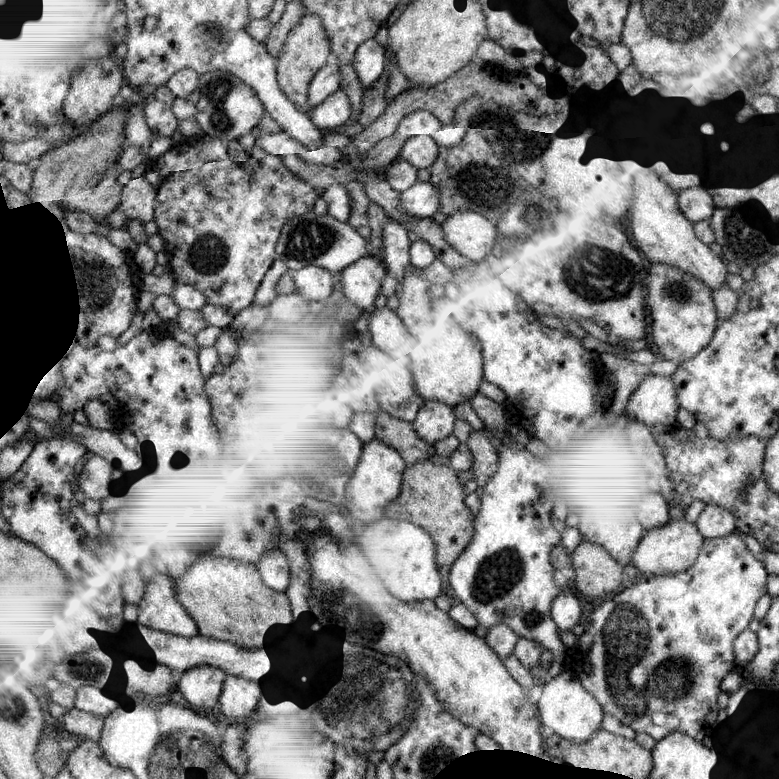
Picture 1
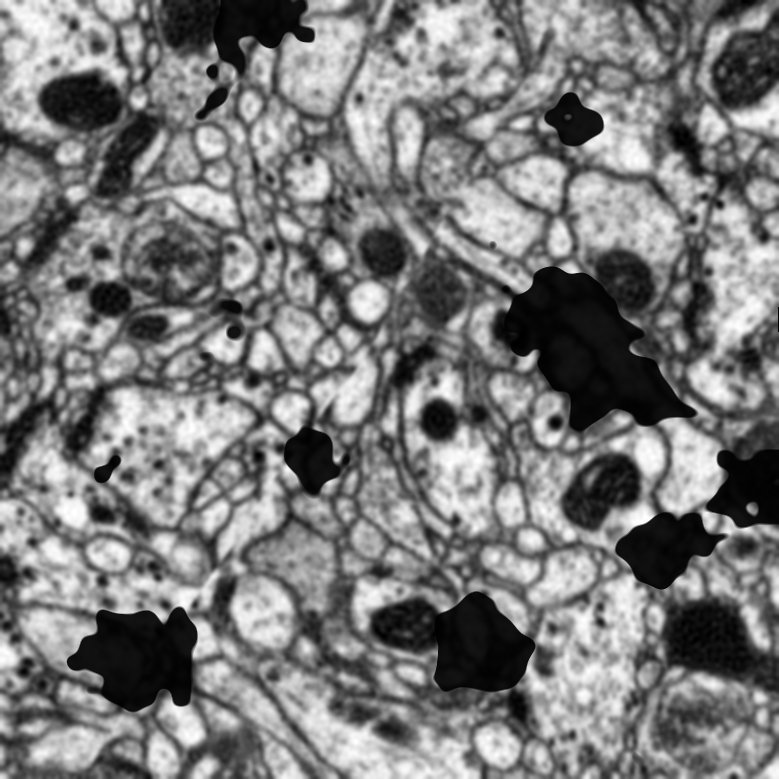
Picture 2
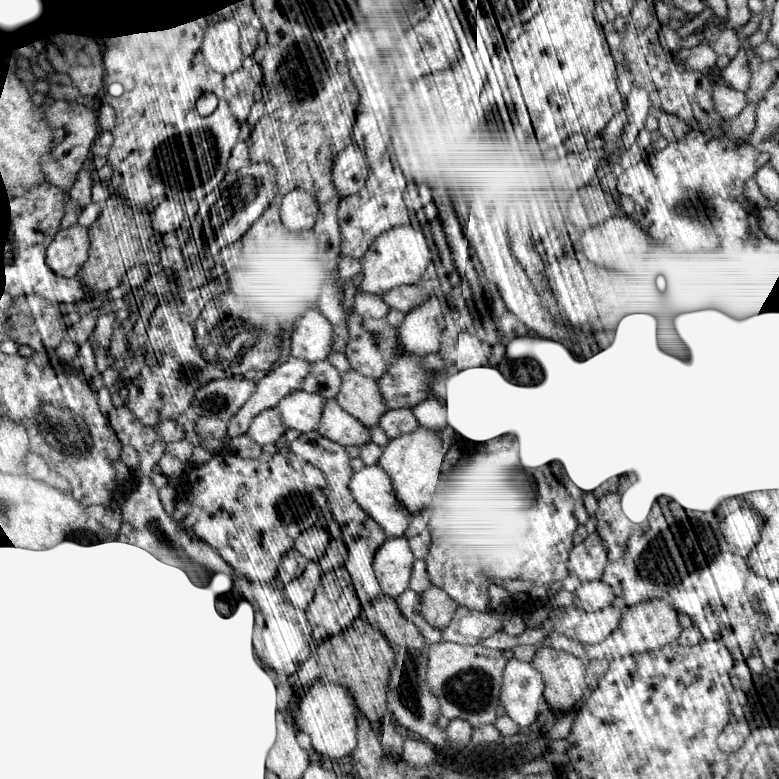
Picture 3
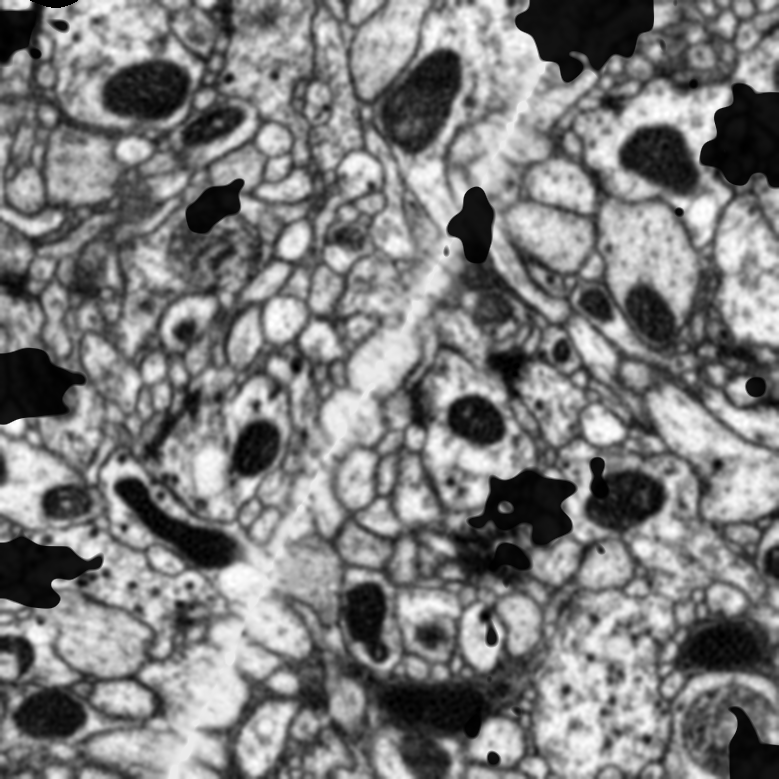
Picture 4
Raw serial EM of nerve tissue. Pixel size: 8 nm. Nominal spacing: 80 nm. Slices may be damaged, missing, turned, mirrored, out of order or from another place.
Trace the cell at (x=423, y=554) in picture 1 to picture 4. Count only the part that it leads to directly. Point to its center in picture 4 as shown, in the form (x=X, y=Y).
(x=274, y=625)

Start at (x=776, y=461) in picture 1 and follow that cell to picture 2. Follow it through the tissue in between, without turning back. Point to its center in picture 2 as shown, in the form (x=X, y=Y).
(x=697, y=473)

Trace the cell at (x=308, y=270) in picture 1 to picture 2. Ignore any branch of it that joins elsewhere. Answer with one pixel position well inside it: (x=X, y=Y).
(x=227, y=346)

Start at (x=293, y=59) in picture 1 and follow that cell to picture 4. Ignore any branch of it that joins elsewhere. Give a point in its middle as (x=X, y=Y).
(x=240, y=171)

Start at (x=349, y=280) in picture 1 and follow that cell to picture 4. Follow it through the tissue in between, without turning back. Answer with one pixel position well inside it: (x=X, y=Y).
(x=320, y=342)

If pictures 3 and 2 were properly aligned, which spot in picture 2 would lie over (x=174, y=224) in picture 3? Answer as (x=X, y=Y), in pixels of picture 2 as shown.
(x=80, y=157)

